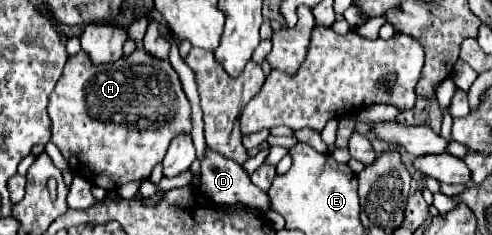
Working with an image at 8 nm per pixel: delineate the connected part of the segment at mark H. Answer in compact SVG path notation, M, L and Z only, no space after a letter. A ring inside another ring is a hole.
M144 48L134 50L130 56L112 64L92 64L84 50L70 56L54 92L50 94L46 110L52 122L50 142L58 146L72 172L108 192L118 190L126 182L148 178L152 168L166 156L170 138L174 138L178 130L186 130L186 134L192 130L190 102L182 90L178 74L168 60L158 60Z

